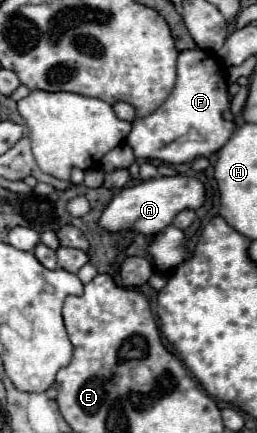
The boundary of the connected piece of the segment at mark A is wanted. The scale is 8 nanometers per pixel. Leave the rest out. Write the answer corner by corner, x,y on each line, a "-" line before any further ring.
175,175
175,177
161,177
161,179
149,179
133,187
121,189
113,201
105,207
99,225
107,231
125,231
133,229
137,233
143,233
147,237
153,237
155,233
163,231
179,211
185,209
199,209
205,203
205,187
197,177
187,175

